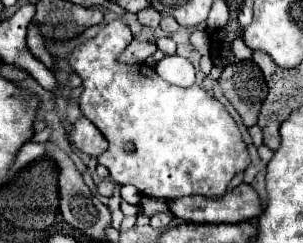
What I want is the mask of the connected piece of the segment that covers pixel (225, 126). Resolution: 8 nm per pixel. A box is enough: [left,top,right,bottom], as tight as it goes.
[71,21,249,199]

